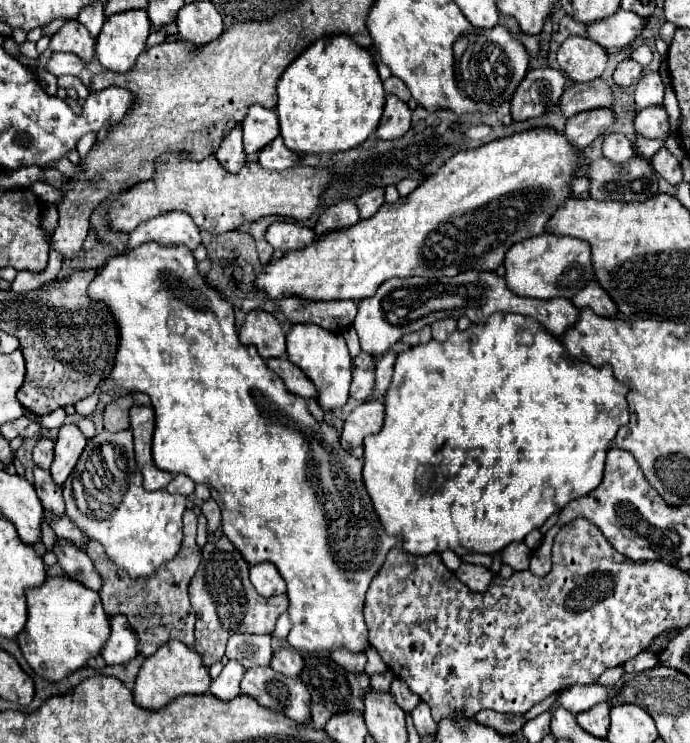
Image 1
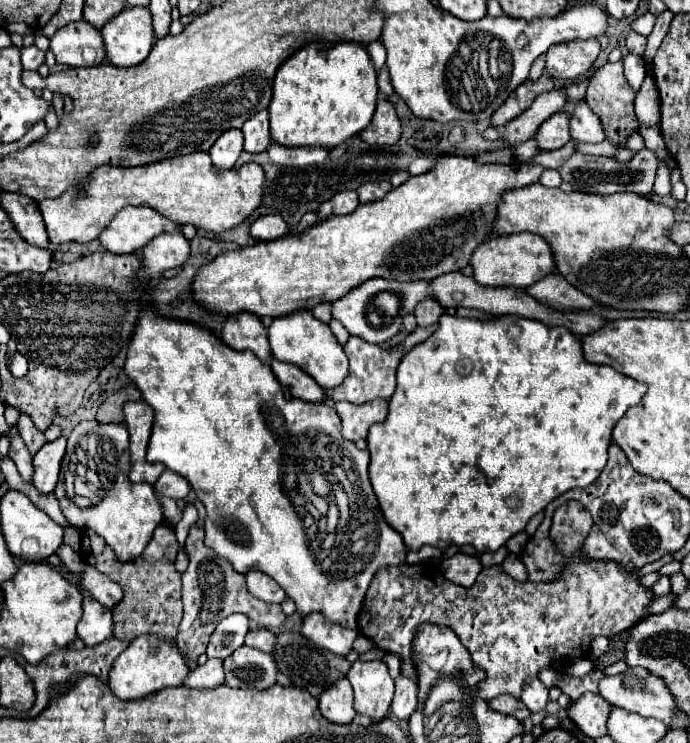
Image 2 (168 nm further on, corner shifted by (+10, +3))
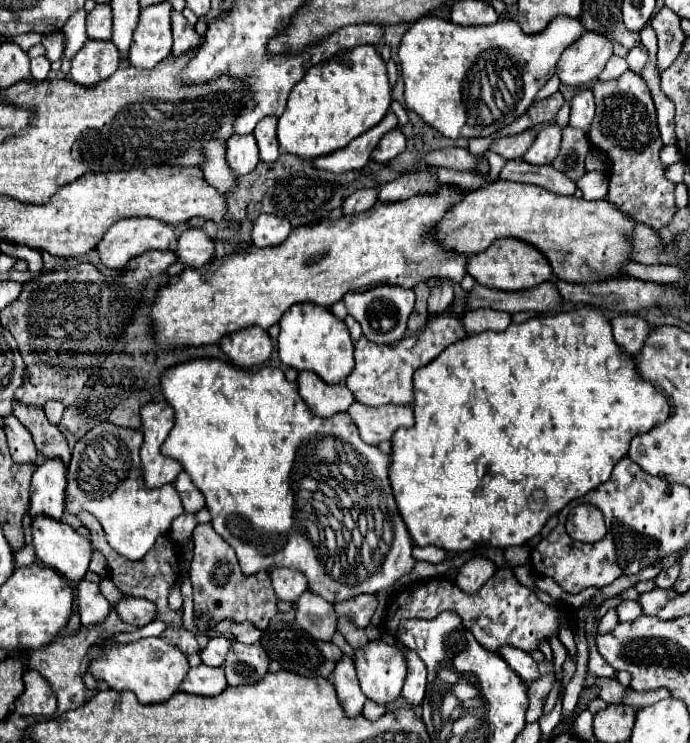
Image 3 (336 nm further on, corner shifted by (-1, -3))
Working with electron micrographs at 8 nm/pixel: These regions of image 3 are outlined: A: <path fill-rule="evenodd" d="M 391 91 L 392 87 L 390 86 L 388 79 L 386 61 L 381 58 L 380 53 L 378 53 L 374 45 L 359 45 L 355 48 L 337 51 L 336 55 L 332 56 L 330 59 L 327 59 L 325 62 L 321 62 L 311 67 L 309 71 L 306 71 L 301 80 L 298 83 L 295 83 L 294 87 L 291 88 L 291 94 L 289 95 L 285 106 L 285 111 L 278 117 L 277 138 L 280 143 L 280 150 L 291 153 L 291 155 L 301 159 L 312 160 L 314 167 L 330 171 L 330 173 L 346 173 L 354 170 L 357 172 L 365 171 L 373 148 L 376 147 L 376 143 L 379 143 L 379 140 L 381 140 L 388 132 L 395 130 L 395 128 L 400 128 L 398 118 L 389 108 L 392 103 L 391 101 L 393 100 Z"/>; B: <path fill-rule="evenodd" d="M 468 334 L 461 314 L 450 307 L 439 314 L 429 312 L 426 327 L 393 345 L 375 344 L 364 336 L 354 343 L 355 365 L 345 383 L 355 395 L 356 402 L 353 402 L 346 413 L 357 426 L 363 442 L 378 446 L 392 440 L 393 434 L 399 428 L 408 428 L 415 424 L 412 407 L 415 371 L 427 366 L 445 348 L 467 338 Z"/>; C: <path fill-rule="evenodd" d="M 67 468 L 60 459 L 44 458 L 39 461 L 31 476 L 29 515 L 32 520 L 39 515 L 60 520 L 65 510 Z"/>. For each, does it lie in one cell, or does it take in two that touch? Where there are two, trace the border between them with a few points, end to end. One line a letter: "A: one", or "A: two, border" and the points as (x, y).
A: two, border (390, 110), (377, 124), (359, 134), (346, 146), (312, 160)
B: two, border (356, 402), (362, 402), (370, 406), (387, 403), (411, 404)
C: one

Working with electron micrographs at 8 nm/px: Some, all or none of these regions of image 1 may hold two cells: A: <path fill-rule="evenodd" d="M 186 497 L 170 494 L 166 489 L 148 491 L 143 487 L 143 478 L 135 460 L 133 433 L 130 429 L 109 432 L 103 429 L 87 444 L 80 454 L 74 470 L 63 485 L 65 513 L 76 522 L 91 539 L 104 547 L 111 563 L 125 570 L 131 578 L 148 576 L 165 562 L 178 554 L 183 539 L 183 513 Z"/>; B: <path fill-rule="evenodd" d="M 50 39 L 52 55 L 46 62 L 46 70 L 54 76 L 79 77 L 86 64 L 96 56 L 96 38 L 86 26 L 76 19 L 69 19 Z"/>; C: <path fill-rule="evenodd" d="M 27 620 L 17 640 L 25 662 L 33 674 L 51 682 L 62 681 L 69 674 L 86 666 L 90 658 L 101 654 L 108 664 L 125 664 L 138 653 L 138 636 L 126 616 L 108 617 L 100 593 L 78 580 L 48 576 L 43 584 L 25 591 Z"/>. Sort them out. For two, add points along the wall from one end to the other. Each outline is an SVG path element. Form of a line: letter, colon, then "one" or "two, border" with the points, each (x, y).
A: one
B: two, border (52, 53), (54, 51), (74, 53), (85, 64)
C: two, border (109, 617), (109, 634), (101, 646), (101, 653)

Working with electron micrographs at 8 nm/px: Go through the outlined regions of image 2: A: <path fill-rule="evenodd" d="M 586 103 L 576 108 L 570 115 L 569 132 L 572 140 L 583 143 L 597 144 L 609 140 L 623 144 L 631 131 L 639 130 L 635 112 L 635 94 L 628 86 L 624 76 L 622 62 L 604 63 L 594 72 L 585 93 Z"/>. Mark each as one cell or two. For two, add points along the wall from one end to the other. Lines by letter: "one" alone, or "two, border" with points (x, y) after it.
A: two, border (586, 103), (599, 118), (605, 139)

